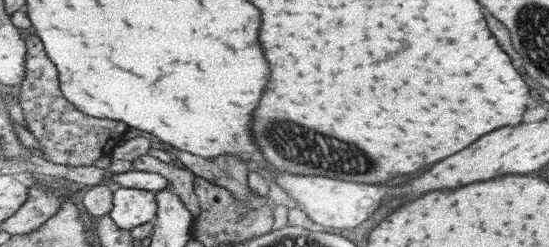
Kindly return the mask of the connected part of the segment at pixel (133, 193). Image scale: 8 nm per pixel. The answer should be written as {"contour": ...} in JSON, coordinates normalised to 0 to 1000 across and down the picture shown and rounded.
{"contour":[[[217,761],[208,781],[208,842],[199,866],[228,935],[281,899],[288,858],[284,781],[251,761]]]}

